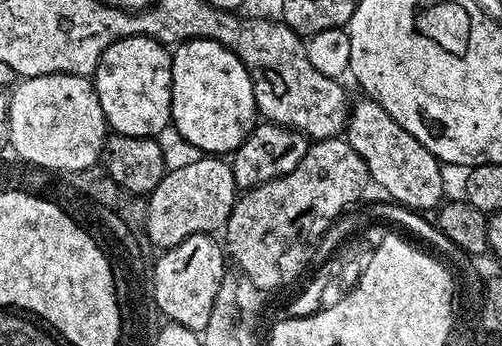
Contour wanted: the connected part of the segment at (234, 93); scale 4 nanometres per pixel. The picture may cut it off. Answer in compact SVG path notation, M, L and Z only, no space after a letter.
M190 38L182 42L172 51L173 83L171 84L171 124L195 148L199 148L205 156L229 156L238 150L243 140L259 121L255 92L251 84L251 76L247 68L235 56L235 52L228 50L210 38Z

